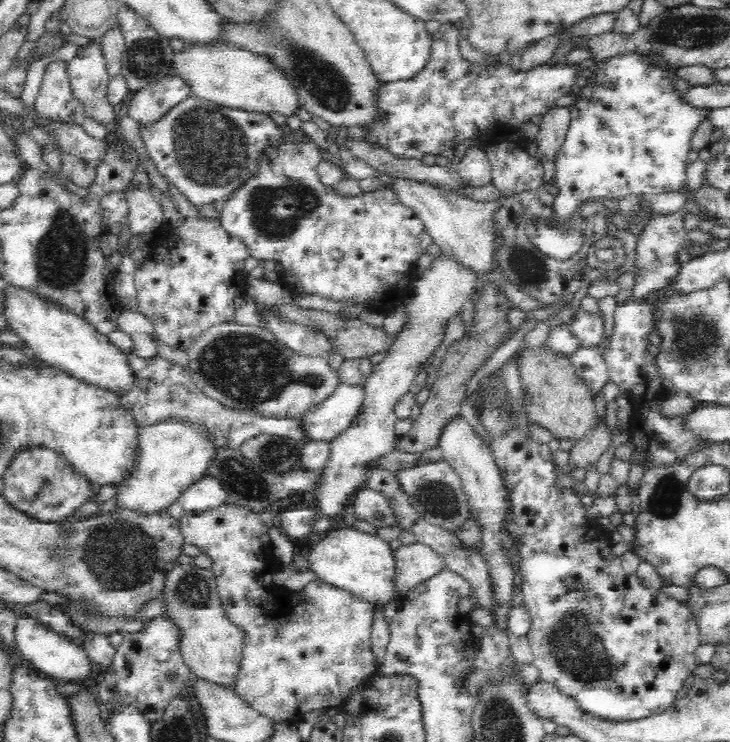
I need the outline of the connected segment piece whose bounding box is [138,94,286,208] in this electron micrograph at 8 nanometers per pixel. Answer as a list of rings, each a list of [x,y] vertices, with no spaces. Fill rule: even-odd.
[[[192,94],[172,106],[160,120],[146,124],[138,122],[142,142],[156,170],[164,176],[168,184],[174,184],[196,208],[204,204],[214,204],[216,200],[226,202],[232,193],[240,190],[250,178],[257,175],[263,152],[268,147],[271,149],[284,144],[286,132],[276,124],[267,114],[222,106]]]

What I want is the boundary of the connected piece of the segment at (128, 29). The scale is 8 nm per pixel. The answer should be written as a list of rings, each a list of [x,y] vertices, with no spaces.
[[[122,5],[117,14],[117,22],[122,28],[126,46],[122,55],[121,75],[125,78],[129,90],[135,92],[169,76],[169,70],[175,55],[172,52],[169,40],[160,37],[160,34],[150,26],[148,20],[130,10],[128,6]]]

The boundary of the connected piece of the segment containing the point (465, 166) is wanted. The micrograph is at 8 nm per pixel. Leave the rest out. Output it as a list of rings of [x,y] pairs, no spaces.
[[[468,149],[457,166],[468,187],[480,188],[492,182],[491,164],[483,149]]]

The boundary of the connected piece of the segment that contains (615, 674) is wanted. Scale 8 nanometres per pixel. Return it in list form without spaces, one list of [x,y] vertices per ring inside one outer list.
[[[498,394],[498,396],[488,397],[488,402],[482,408],[482,416],[479,416],[479,421],[482,427],[489,433],[489,436],[491,436],[490,448],[500,474],[503,476],[503,481],[508,491],[509,505],[511,506],[512,513],[514,513],[512,514],[510,524],[506,526],[506,529],[508,529],[507,536],[508,538],[521,536],[521,539],[517,542],[519,544],[517,580],[520,584],[519,593],[523,596],[522,605],[528,609],[530,618],[532,619],[532,626],[528,634],[525,635],[529,640],[529,645],[533,652],[532,665],[539,671],[537,680],[554,685],[564,696],[574,699],[578,708],[582,709],[582,711],[610,722],[628,722],[666,712],[666,709],[676,702],[678,690],[686,687],[684,680],[693,673],[694,668],[697,668],[695,664],[695,650],[702,642],[695,616],[686,604],[674,600],[668,591],[645,587],[636,575],[624,573],[621,557],[616,556],[612,552],[610,534],[598,525],[597,520],[590,520],[585,516],[588,506],[585,506],[580,501],[579,495],[576,492],[572,492],[572,489],[560,492],[558,487],[554,487],[556,461],[555,455],[549,449],[549,445],[531,442],[520,431],[513,430],[509,424],[504,424],[506,420],[514,420],[507,419],[507,416],[502,416],[501,418],[501,408],[499,407],[504,396],[505,394]]]

